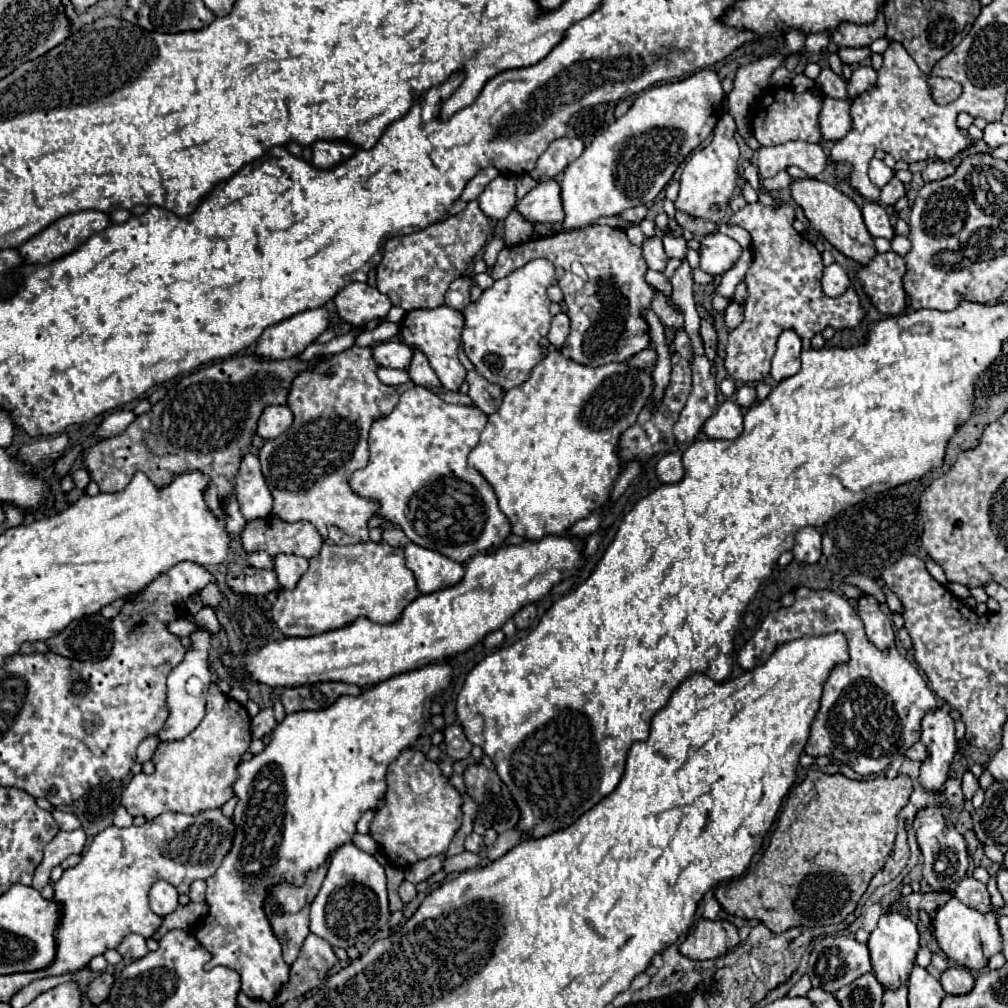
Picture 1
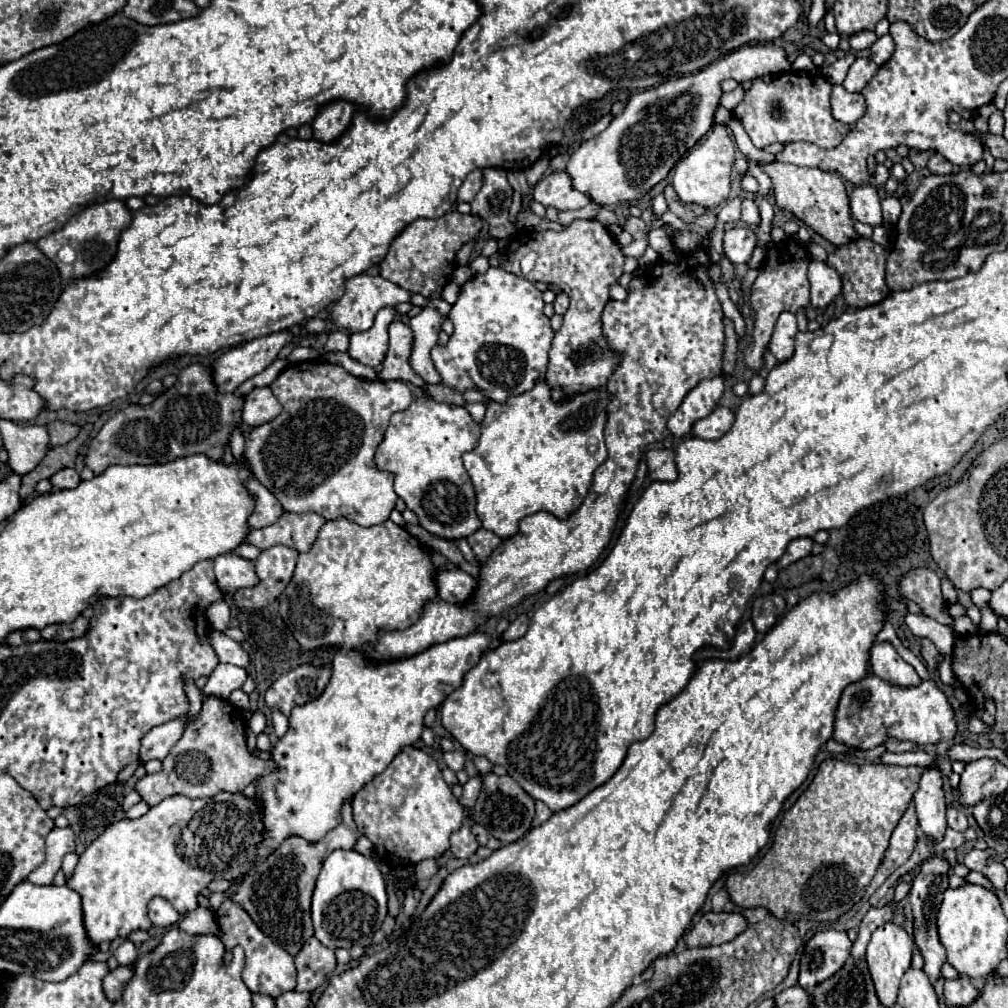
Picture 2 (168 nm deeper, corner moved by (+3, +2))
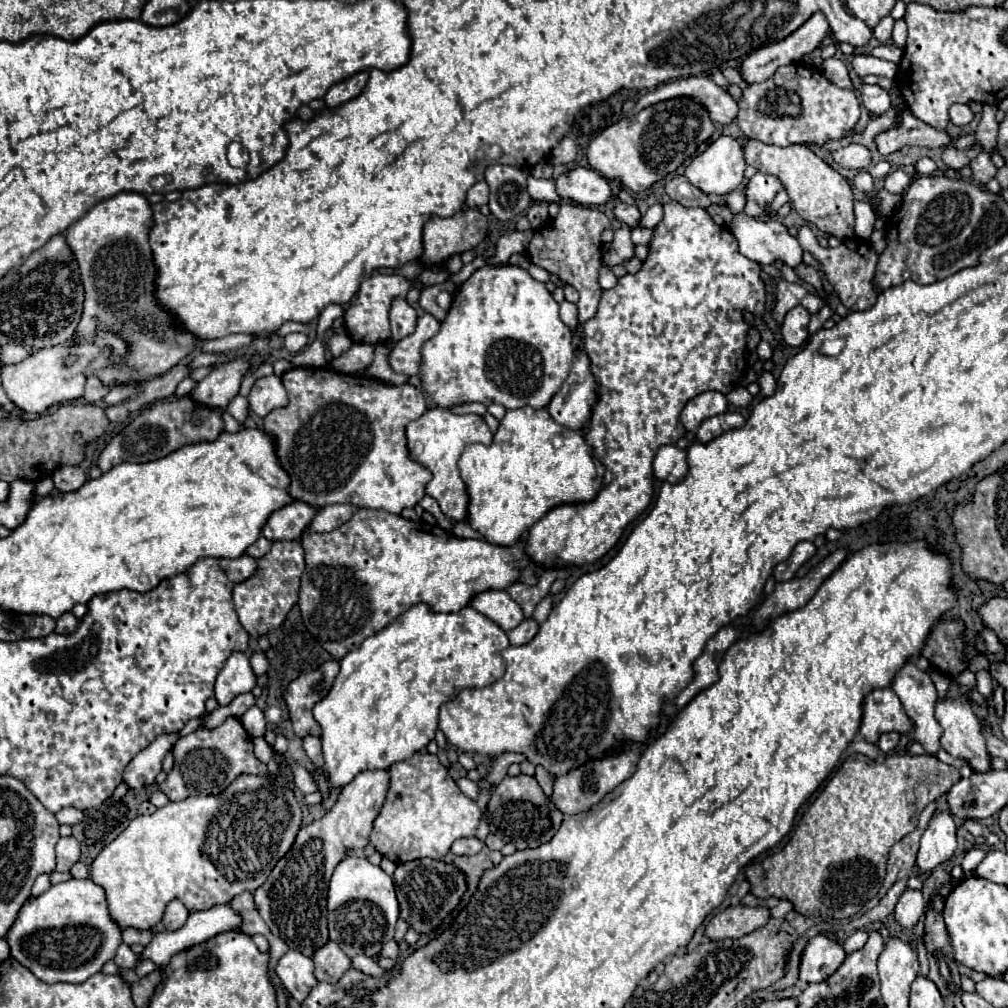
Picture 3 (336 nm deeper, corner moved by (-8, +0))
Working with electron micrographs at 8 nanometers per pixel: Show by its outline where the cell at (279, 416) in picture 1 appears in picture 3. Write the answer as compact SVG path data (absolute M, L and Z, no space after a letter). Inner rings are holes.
M276 375L258 379L248 395L248 401L250 401L250 409L258 417L266 417L270 411L274 411L278 407L286 407L288 395L282 385L282 379Z

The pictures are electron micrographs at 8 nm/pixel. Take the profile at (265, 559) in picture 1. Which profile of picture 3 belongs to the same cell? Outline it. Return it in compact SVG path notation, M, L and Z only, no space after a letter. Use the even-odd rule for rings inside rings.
M258 537L258 541L256 543L252 543L248 549L246 549L246 553L250 555L250 557L254 557L254 559L260 559L260 557L264 557L268 551L270 551L270 541L266 539L266 537Z

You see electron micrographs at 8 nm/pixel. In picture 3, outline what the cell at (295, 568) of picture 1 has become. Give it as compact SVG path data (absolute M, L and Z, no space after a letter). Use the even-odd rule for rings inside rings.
M274 541L272 549L258 559L258 569L254 577L234 587L234 605L242 627L252 637L266 635L270 629L276 629L286 619L288 611L298 601L300 577L304 571L304 549L298 541Z

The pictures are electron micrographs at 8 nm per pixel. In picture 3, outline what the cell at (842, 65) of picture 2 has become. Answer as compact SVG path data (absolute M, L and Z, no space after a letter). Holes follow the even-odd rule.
M878 45L872 51L868 51L868 55L874 55L878 59L886 59L892 63L898 63L902 59L902 49L894 47L894 45Z

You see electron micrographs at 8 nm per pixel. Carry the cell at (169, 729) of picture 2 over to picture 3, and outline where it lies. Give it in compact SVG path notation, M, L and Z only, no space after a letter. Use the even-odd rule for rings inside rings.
M162 733L156 737L142 753L130 761L130 765L124 769L124 781L136 789L154 783L156 775L162 771L162 761L168 751L172 751L174 743L178 741L178 733Z

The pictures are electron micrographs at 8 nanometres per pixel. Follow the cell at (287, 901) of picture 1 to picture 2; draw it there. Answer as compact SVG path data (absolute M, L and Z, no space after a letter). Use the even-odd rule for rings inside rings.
M351 799L341 805L341 823L333 827L319 843L307 843L299 835L287 837L267 859L259 861L257 867L241 881L237 891L231 895L233 903L239 903L255 925L279 947L297 955L307 939L313 937L311 925L311 895L315 889L317 875L325 857L335 849L353 849L361 833L355 827Z

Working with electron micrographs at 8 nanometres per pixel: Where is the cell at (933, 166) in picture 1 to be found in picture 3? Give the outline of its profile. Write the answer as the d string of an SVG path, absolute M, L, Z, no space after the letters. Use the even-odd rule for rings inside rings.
M978 145L972 147L972 149L944 149L942 161L946 165L950 165L950 169L956 169L958 171L958 169L966 167L981 152L982 148L978 147Z

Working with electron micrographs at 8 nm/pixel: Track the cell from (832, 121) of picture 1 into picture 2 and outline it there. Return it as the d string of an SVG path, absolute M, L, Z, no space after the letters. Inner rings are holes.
M833 85L831 107L833 107L833 117L845 123L851 123L851 125L857 123L863 117L863 111L867 109L863 95L849 93L843 85Z

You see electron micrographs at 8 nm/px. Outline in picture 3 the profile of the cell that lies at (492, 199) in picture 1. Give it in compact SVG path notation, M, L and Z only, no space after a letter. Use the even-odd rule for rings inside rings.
M490 165L486 183L490 185L490 211L500 221L512 221L532 203L526 191L526 171L510 165Z

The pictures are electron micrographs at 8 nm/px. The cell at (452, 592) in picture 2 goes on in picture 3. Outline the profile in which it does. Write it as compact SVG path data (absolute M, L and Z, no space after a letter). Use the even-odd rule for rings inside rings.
M490 589L490 591L482 591L474 595L470 601L470 607L474 607L478 613L494 621L504 631L514 629L522 621L522 609L502 589L500 591Z

